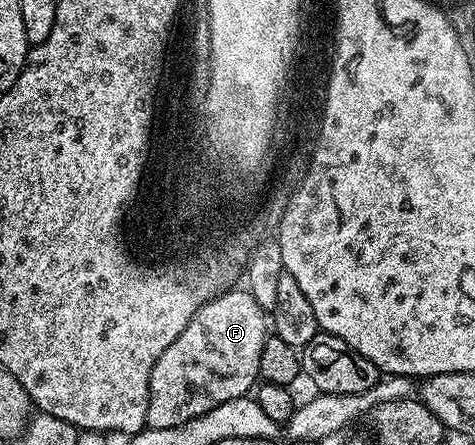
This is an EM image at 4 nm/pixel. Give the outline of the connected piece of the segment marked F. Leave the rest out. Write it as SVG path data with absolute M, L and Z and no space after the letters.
M246 288L230 289L204 303L193 319L189 319L185 331L181 331L181 335L161 351L161 359L153 363L145 390L145 400L149 403L147 428L177 427L181 423L189 423L189 419L197 419L197 415L213 411L213 407L221 407L221 403L229 403L229 399L248 396L256 388L260 380L261 347L265 347L269 336L269 317Z

